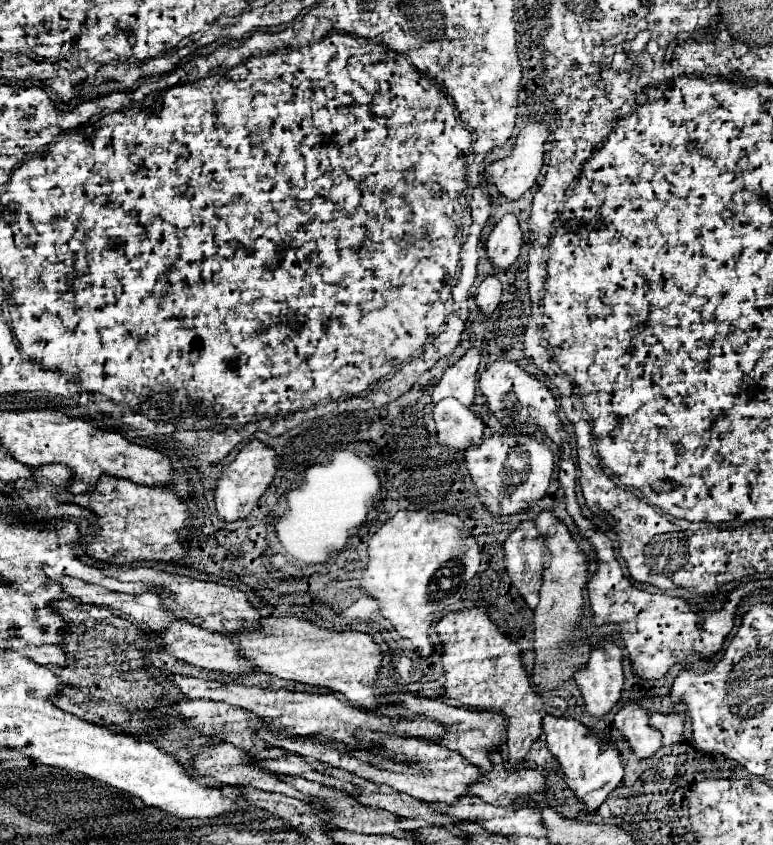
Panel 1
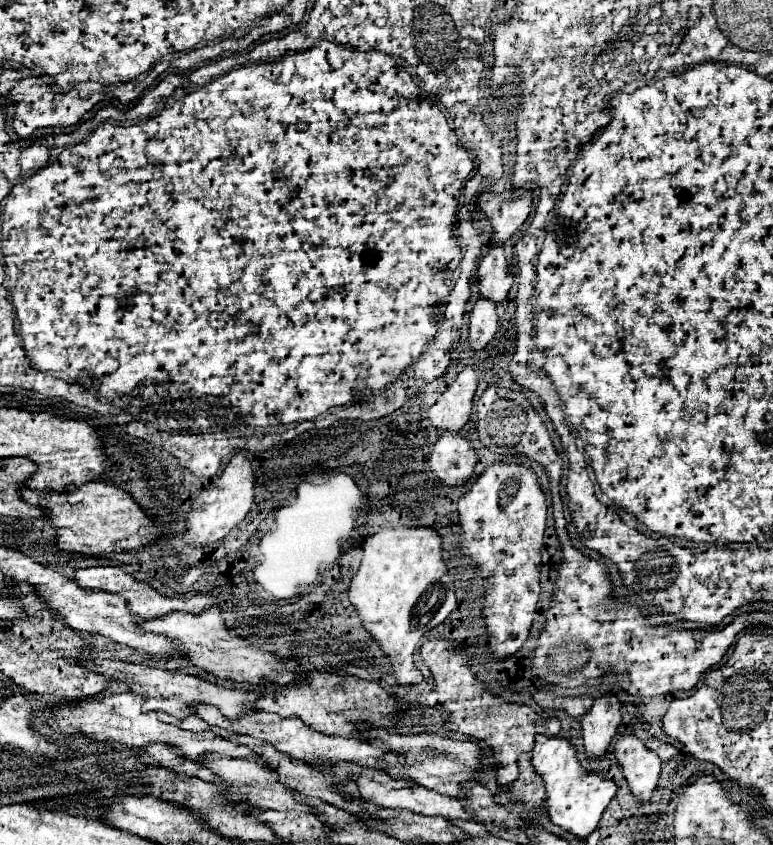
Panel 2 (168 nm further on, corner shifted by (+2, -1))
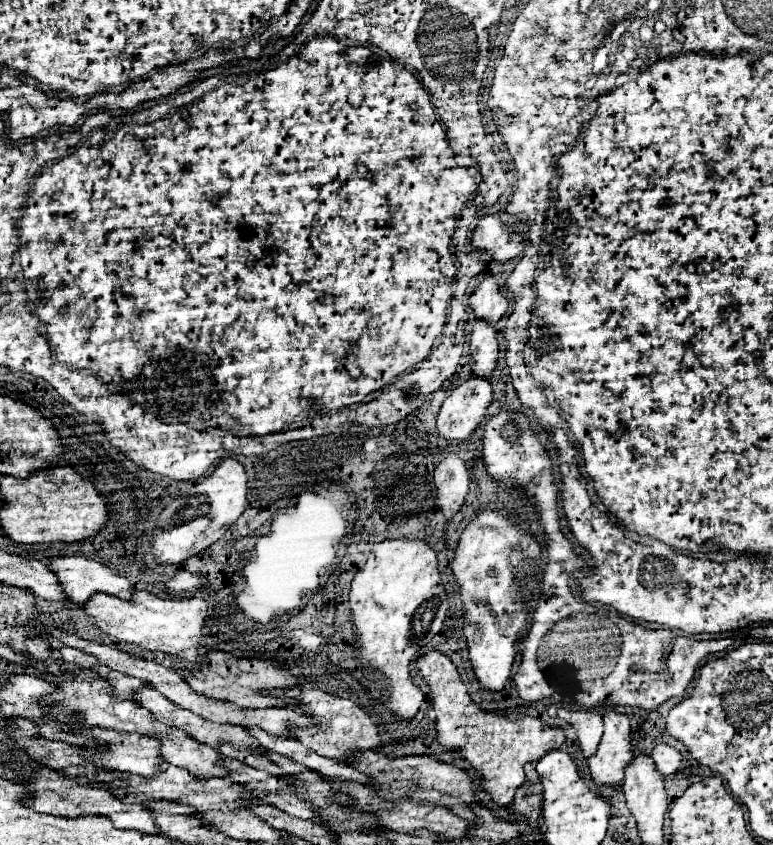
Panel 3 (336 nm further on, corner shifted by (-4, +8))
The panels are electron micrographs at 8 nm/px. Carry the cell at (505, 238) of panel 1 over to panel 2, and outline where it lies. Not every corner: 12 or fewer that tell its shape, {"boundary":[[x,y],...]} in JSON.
{"boundary":[[492,245],[478,265],[480,295],[496,303],[512,287],[504,247]]}

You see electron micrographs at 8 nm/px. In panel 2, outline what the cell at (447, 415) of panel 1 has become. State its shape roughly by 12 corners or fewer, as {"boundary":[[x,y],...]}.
{"boundary":[[440,431],[428,463],[458,487],[478,451],[462,431]]}

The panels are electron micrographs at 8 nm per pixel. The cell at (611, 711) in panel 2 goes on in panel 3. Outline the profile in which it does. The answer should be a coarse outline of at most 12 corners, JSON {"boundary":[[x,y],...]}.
{"boundary":[[608,712],[588,760],[598,786],[622,786],[632,762],[628,716]]}

